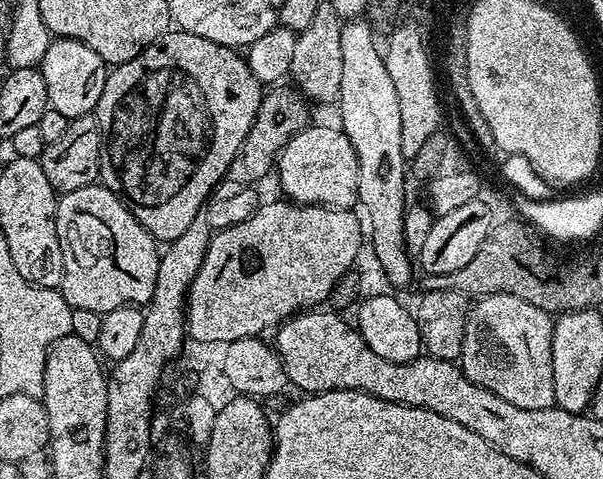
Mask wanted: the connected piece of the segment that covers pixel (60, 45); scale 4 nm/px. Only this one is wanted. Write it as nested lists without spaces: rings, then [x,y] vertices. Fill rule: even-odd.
[[[53,39],[38,67],[46,82],[49,105],[58,110],[58,114],[68,120],[77,120],[79,116],[95,113],[98,98],[102,98],[102,86],[106,82],[109,69],[103,58],[90,50],[90,46],[77,40]]]

